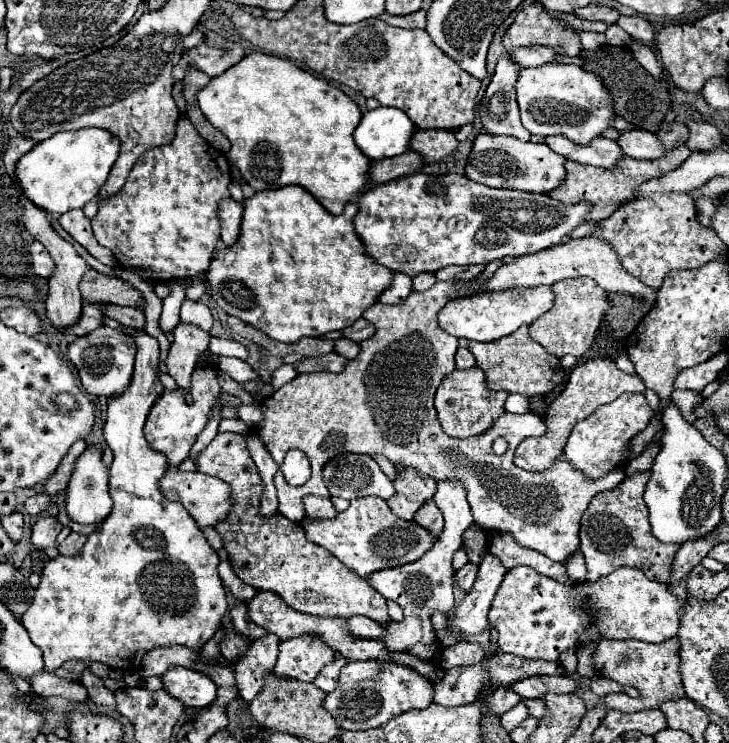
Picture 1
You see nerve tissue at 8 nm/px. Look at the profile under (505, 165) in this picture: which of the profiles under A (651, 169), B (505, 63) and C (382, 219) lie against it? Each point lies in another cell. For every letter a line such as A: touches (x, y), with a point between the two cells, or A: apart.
A: touches (565, 178)
B: touches (507, 135)
C: touches (503, 188)

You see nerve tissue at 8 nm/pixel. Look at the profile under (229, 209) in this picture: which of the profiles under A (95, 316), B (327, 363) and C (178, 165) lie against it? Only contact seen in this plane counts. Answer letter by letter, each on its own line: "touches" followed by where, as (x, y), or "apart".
A: apart
B: apart
C: touches (220, 219)

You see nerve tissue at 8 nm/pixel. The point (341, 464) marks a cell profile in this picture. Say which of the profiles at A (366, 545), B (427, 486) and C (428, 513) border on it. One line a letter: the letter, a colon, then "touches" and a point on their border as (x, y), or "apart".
A: touches (370, 496)
B: touches (394, 492)
C: apart

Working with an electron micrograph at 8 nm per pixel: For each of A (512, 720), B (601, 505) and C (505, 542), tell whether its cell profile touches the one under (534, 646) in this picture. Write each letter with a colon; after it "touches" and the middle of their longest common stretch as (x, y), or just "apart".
A: apart
B: touches (629, 566)
C: touches (542, 574)

